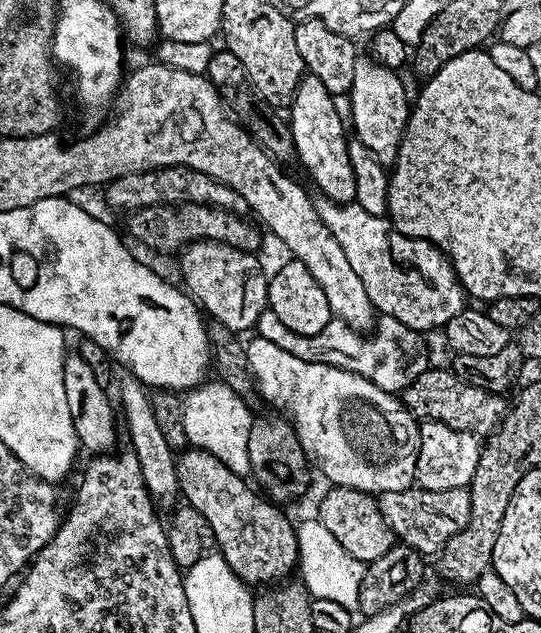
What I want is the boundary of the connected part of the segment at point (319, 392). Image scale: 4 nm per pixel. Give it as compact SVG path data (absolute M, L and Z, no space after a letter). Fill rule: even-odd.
M259 335L252 341L249 339L246 347L248 368L252 372L252 379L256 382L259 395L265 396L276 407L273 409L286 413L287 419L291 420L295 427L303 455L307 459L309 456L324 471L329 485L373 494L413 487L416 478L416 459L420 449L420 424L405 408L404 401L399 395L382 390L374 386L374 382L345 368L306 362L282 350L282 346L266 342L266 338Z

